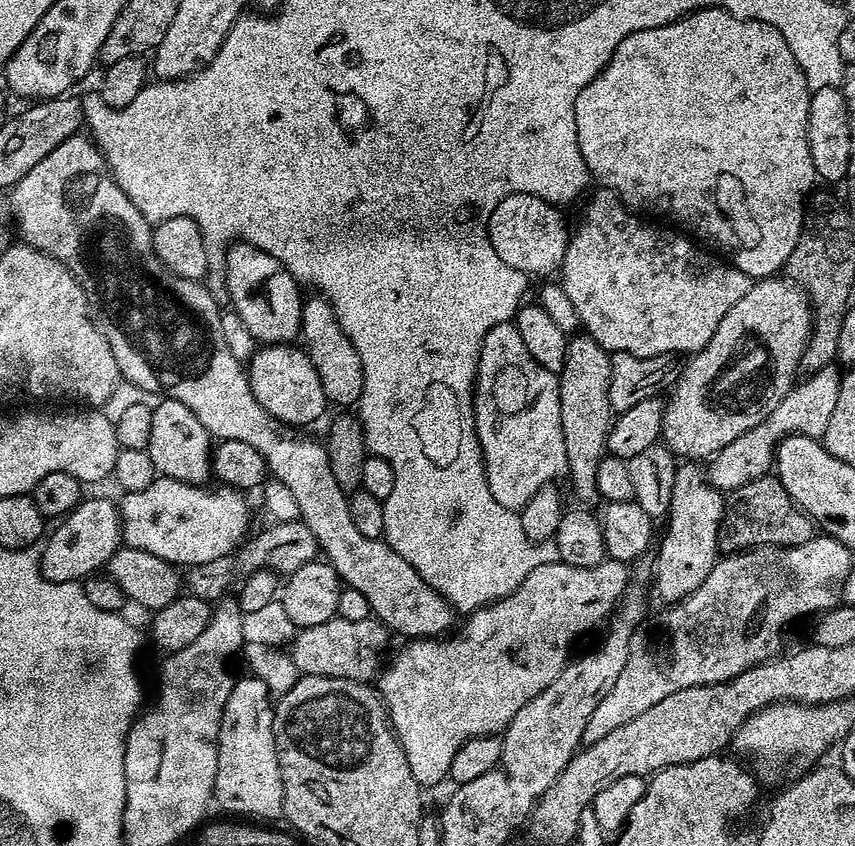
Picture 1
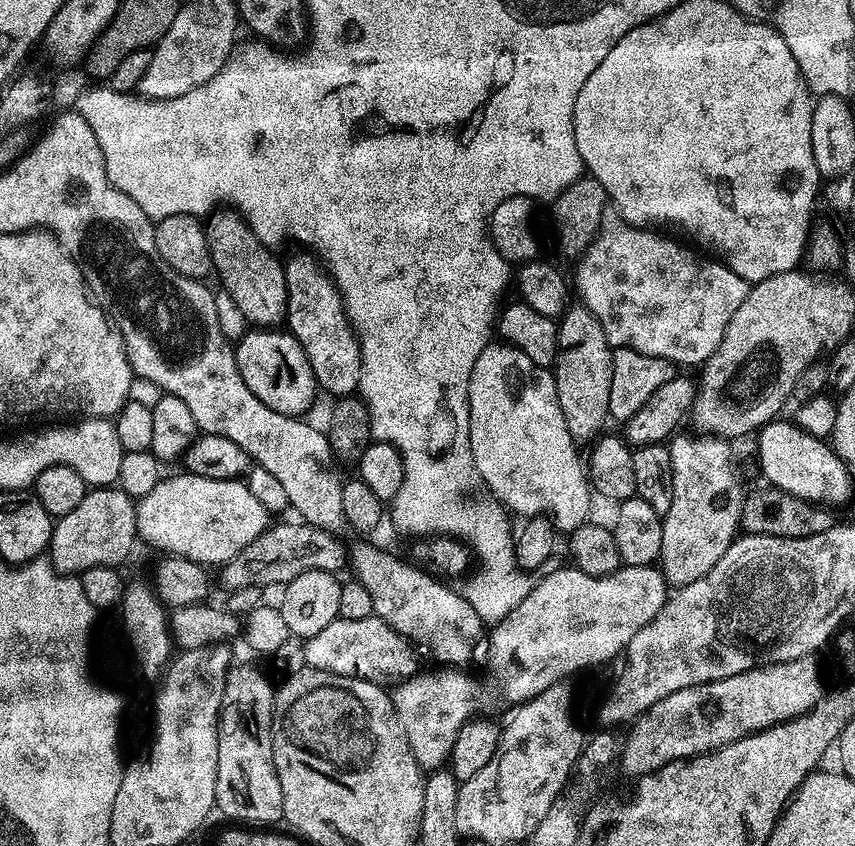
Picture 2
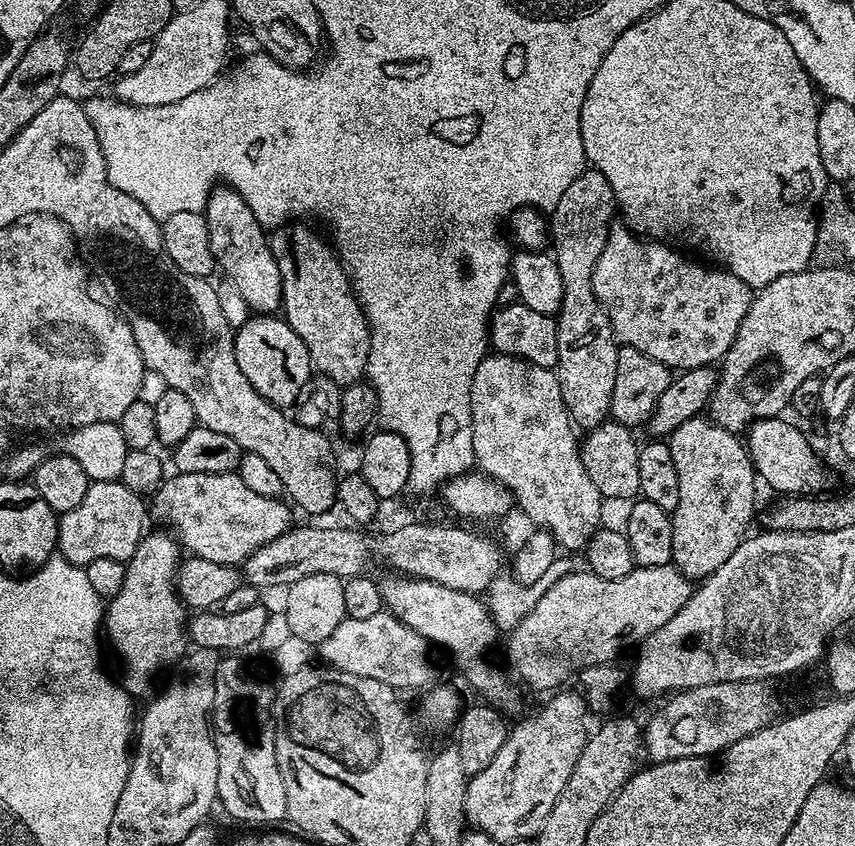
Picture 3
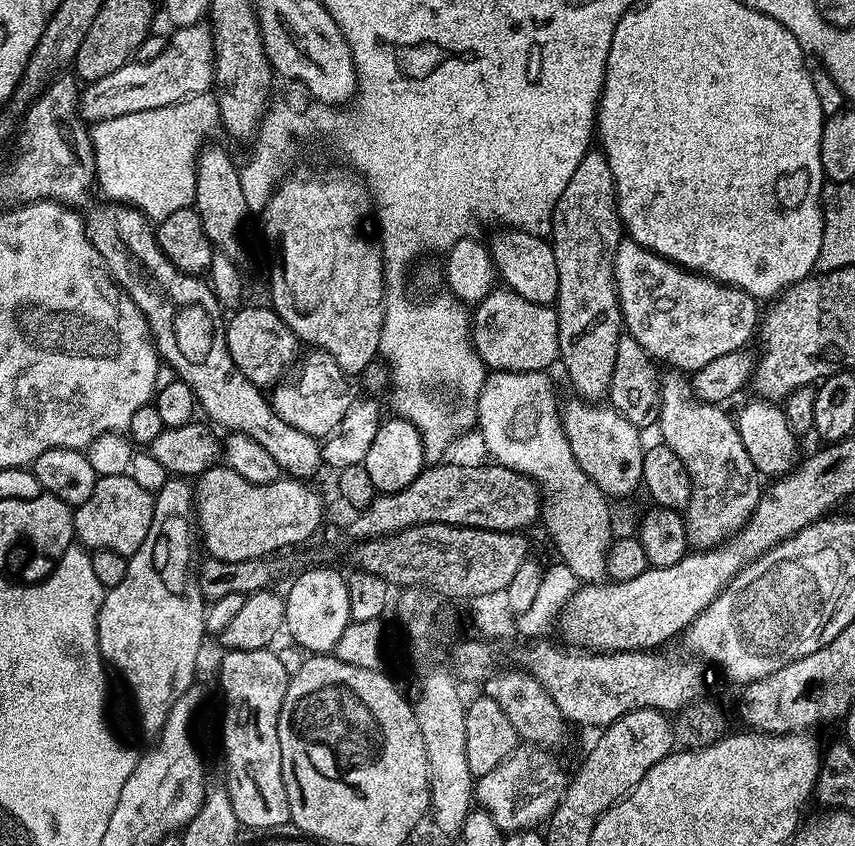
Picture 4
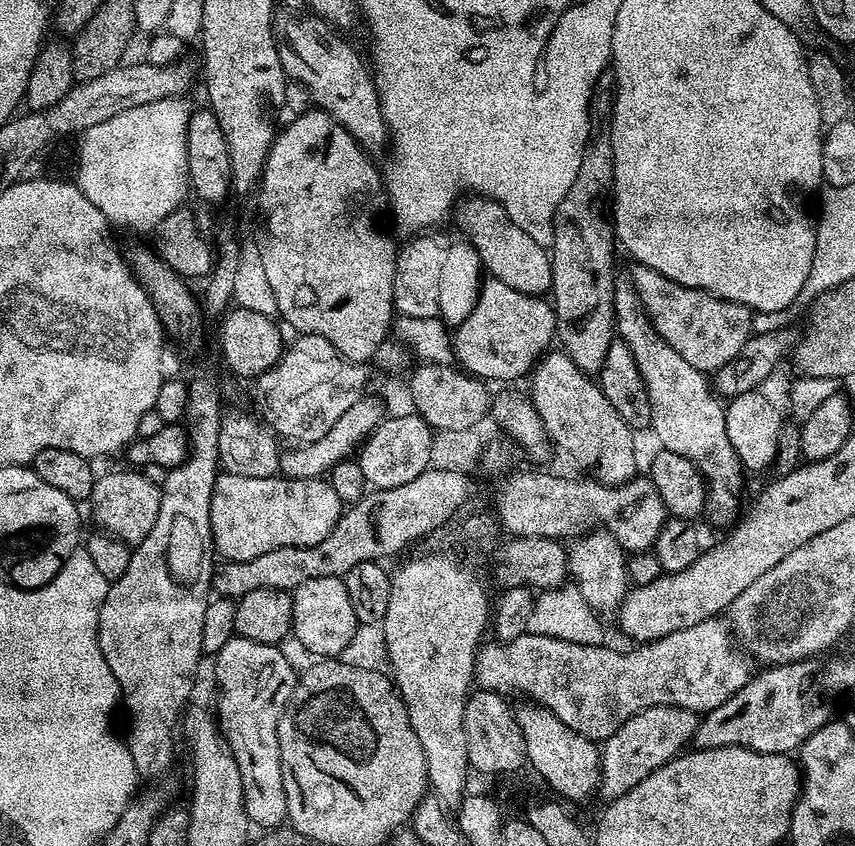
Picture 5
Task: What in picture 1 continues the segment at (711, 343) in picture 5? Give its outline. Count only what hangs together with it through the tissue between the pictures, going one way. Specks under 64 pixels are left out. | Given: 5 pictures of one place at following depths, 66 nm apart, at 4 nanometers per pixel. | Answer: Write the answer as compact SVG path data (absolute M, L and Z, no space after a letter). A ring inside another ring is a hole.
M607 190L596 191L600 192L594 193L592 201L585 206L584 217L581 218L580 225L574 228L574 231L569 235L568 249L558 271L558 282L566 290L570 303L574 305L574 310L578 310L578 318L583 331L587 335L592 336L594 342L598 342L598 346L604 348L609 354L613 352L629 352L635 356L650 358L651 356L661 356L662 354L681 354L680 352L695 354L700 352L702 346L706 346L706 342L710 342L710 338L714 338L714 330L718 330L718 322L722 322L722 318L726 318L726 313L730 310L730 306L734 306L734 302L741 300L742 294L746 294L746 290L752 288L753 277L747 276L742 270L735 268L727 259L720 258L720 261L716 261L715 258L717 259L717 257L711 251L705 250L699 243L689 239L687 235L681 234L679 231L676 231L677 233L671 232L668 228L659 228L656 224L647 224L646 221L639 220L636 217L639 215L629 208L627 204L622 203L615 192Z

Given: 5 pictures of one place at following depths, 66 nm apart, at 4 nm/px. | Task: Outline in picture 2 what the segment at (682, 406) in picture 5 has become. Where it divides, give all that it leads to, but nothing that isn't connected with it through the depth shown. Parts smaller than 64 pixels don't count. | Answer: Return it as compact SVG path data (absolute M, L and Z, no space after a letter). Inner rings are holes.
M704 434L671 437L668 449L674 474L674 498L670 502L670 510L662 517L662 550L658 567L664 574L664 582L669 586L683 586L690 582L698 582L726 554L738 533L741 531L740 514L744 505L745 489L740 489L740 480L732 469L732 452L729 441L723 438L711 438Z

